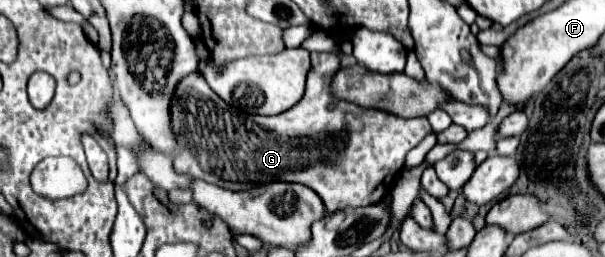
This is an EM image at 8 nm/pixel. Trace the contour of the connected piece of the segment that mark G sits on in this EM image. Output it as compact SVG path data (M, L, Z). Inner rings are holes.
M312 53L310 57L312 69L302 101L274 117L238 113L208 87L200 71L184 77L172 99L172 127L178 137L176 173L230 191L254 189L272 181L302 183L320 195L328 213L378 203L404 167L406 153L432 127L428 119L412 121L332 97L330 81L340 69L340 59L334 53Z

